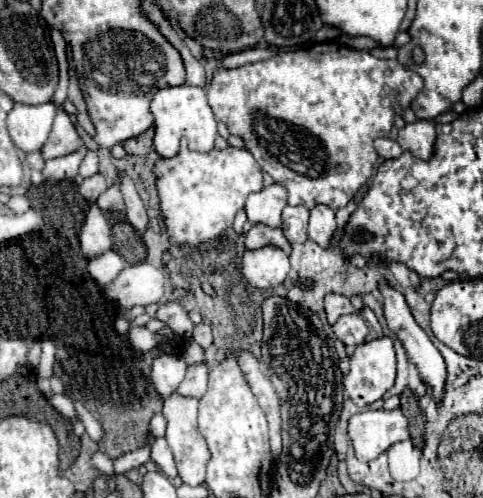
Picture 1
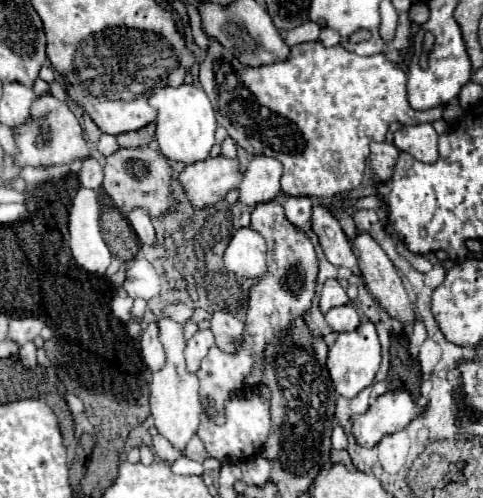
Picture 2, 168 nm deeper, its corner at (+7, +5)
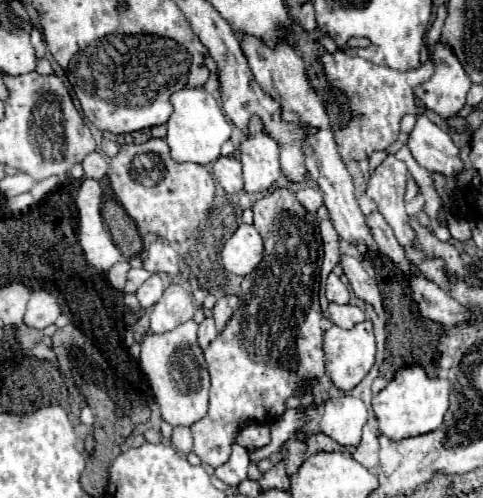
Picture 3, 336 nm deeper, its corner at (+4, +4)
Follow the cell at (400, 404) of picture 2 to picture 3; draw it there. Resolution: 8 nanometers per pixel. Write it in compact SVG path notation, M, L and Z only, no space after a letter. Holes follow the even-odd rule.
M418 364L396 370L390 384L382 392L378 392L372 400L372 410L380 426L378 430L396 442L438 430L442 426L444 414L448 412L448 406L450 406L450 382L438 376L430 378L426 370ZM424 382L428 382L428 390L420 394L420 386L424 386Z

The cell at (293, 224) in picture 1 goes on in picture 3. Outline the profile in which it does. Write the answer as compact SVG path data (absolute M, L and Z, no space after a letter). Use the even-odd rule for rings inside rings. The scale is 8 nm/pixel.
M302 188L302 190L296 192L296 198L312 214L316 214L316 210L324 204L324 198L322 198L322 194L320 194L318 188Z

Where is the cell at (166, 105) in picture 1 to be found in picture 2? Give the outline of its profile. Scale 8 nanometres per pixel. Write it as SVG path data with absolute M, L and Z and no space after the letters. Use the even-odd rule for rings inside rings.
M185 83L181 87L163 87L149 97L149 105L157 109L155 139L159 143L159 151L167 159L193 163L209 157L209 151L215 143L217 121L211 101L201 87L185 85Z

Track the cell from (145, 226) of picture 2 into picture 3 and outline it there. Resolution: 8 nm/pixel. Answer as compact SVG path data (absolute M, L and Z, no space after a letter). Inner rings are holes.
M156 240L150 244L148 256L144 258L144 268L154 274L158 274L158 272L178 274L180 272L180 256L168 242Z

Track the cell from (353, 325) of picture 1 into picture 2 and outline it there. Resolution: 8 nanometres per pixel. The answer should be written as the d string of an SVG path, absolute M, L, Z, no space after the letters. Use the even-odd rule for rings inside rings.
M343 305L343 307L333 307L327 311L325 321L329 323L329 327L335 333L345 333L345 331L353 331L359 327L359 315L355 311L353 305Z

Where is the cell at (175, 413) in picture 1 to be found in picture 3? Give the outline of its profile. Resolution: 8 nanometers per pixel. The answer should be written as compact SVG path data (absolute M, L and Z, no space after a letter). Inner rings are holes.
M188 320L164 334L146 332L140 340L140 368L152 386L156 402L162 410L162 418L172 426L192 426L208 410L210 376L204 354L196 342L196 332L198 324Z

